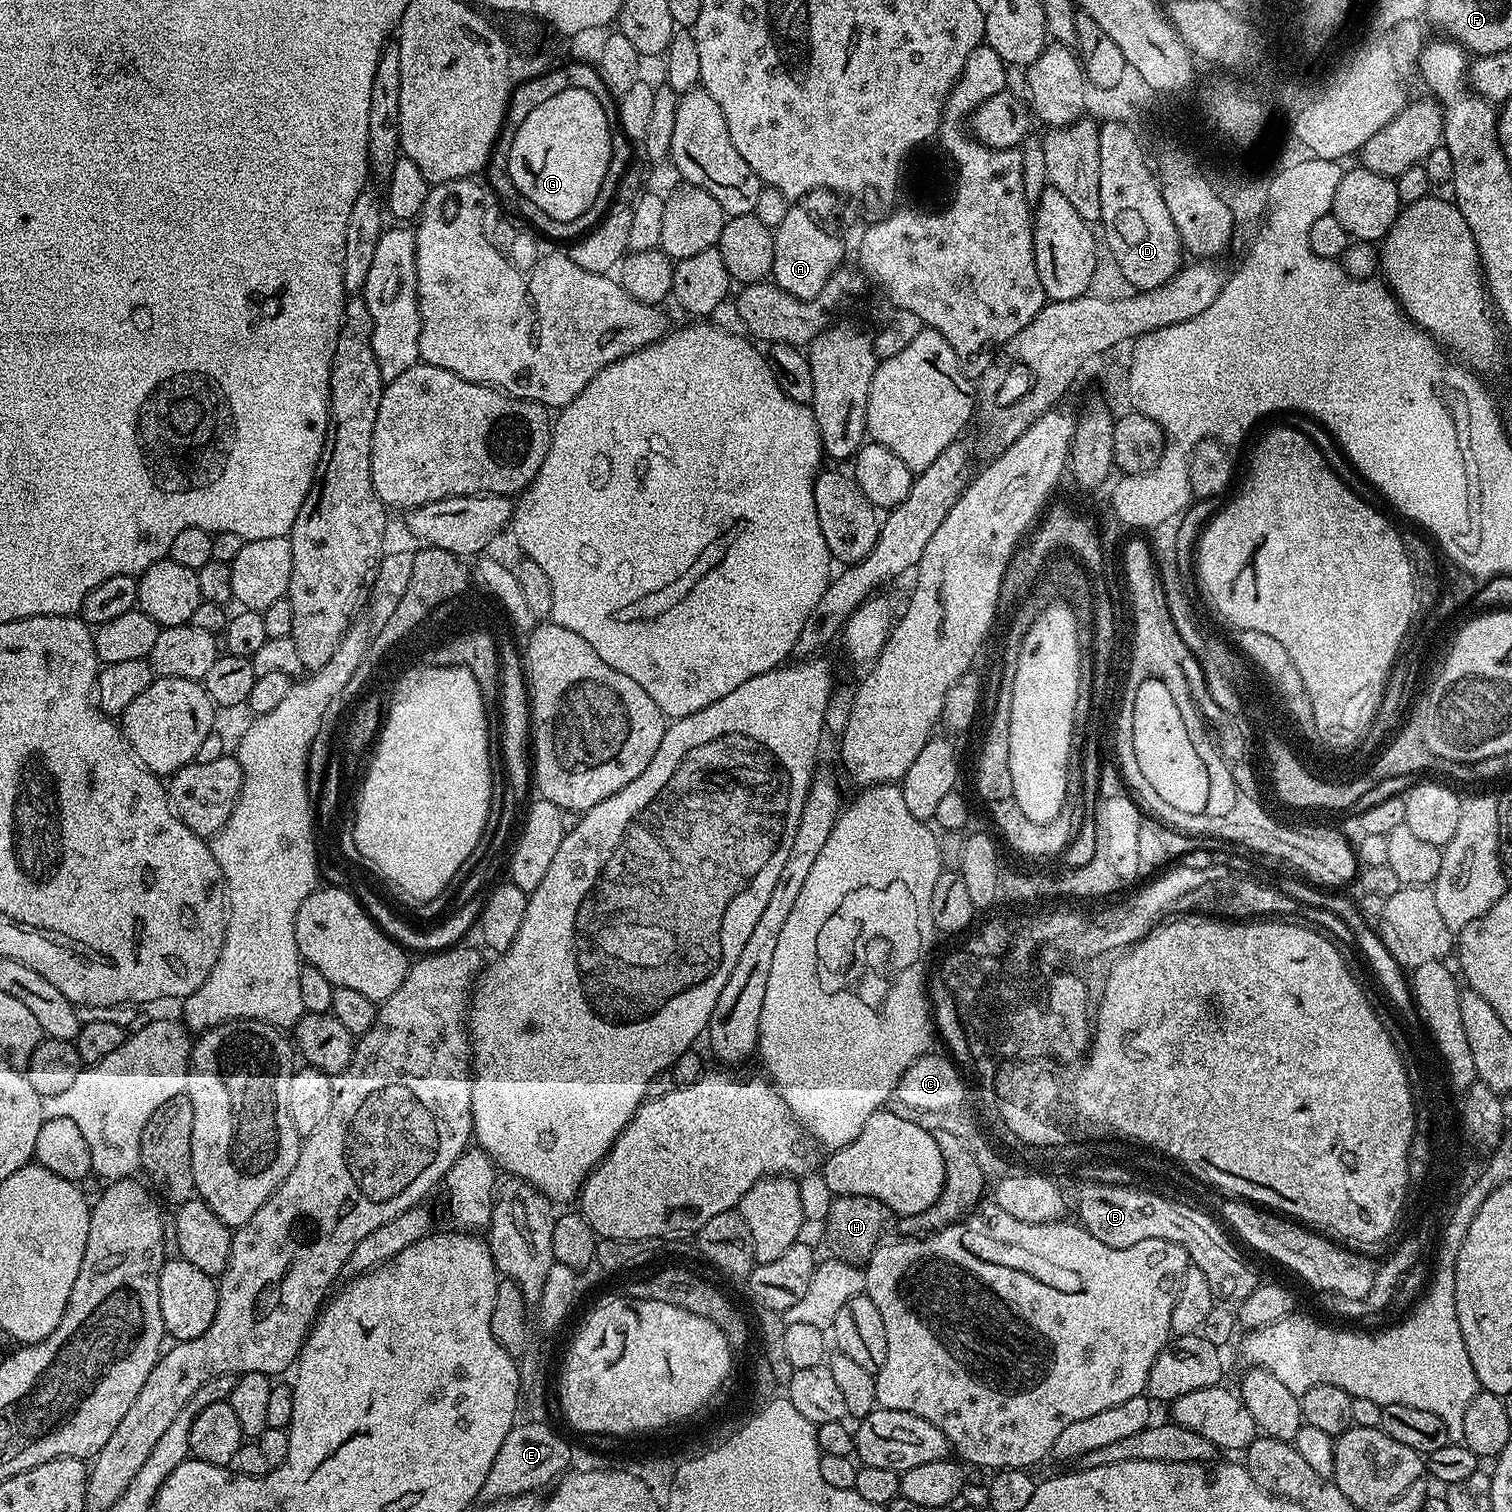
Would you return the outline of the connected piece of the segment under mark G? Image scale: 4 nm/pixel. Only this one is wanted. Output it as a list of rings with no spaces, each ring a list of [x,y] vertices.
[[[561,88],[547,102],[542,102],[542,106],[534,106],[534,110],[526,114],[522,126],[518,126],[518,134],[514,134],[514,142],[506,154],[508,176],[513,186],[524,195],[523,199],[550,214],[550,218],[559,220],[578,218],[578,214],[590,210],[602,187],[602,178],[606,178],[606,166],[610,166],[611,157],[606,113],[594,94],[586,94],[586,90],[577,88]]]

